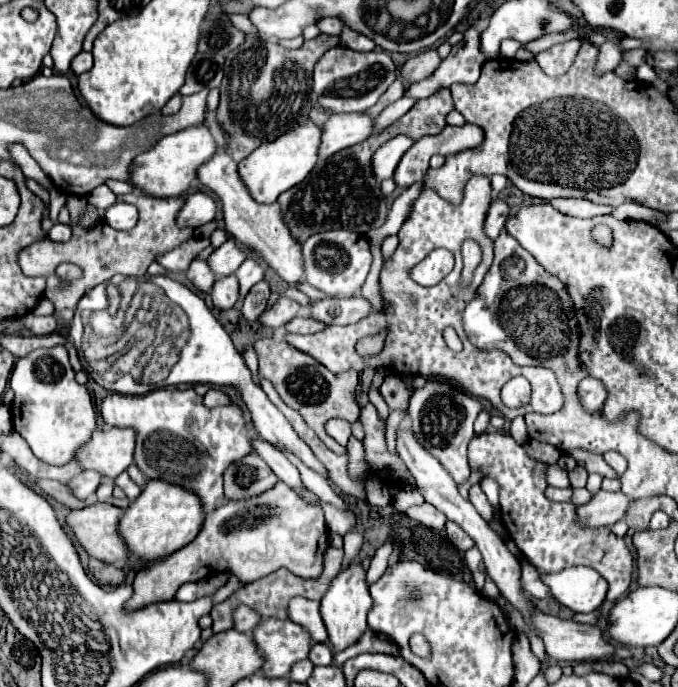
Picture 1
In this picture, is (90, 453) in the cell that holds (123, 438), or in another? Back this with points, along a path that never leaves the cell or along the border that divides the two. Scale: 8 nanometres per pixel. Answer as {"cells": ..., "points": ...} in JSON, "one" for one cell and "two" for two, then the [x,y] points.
{"cells":"one","points":[[108,447]]}

